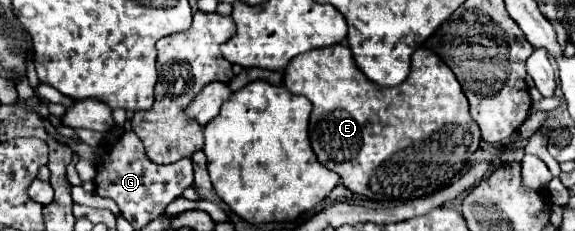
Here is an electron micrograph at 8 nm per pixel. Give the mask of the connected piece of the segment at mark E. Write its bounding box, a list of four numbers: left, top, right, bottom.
[284,43,478,203]

